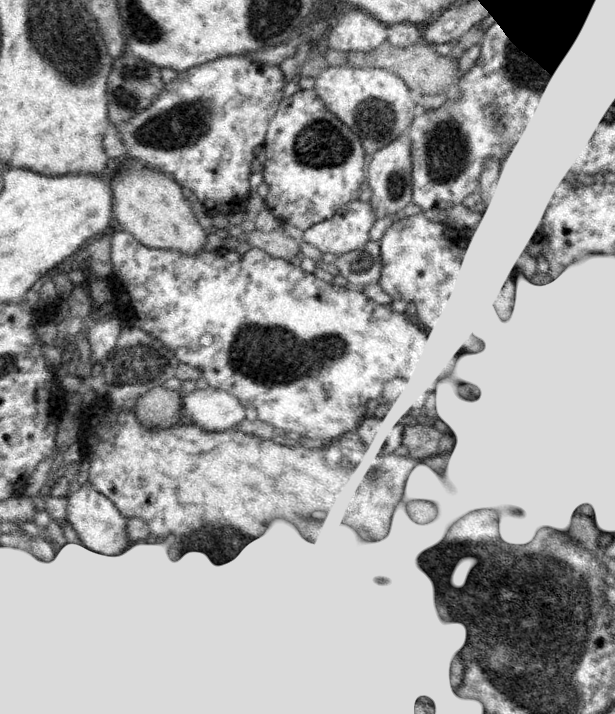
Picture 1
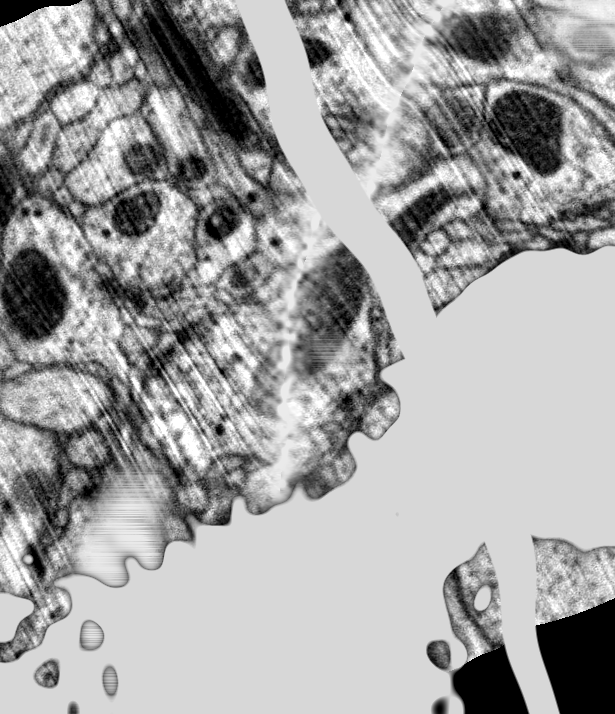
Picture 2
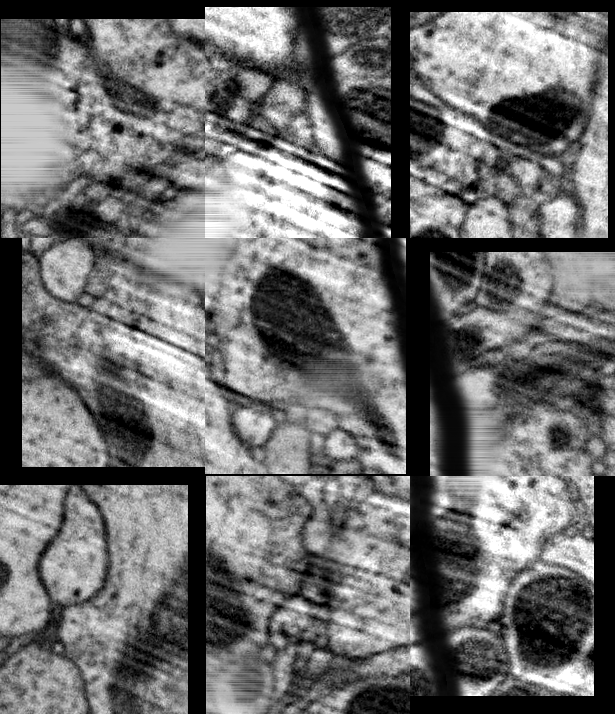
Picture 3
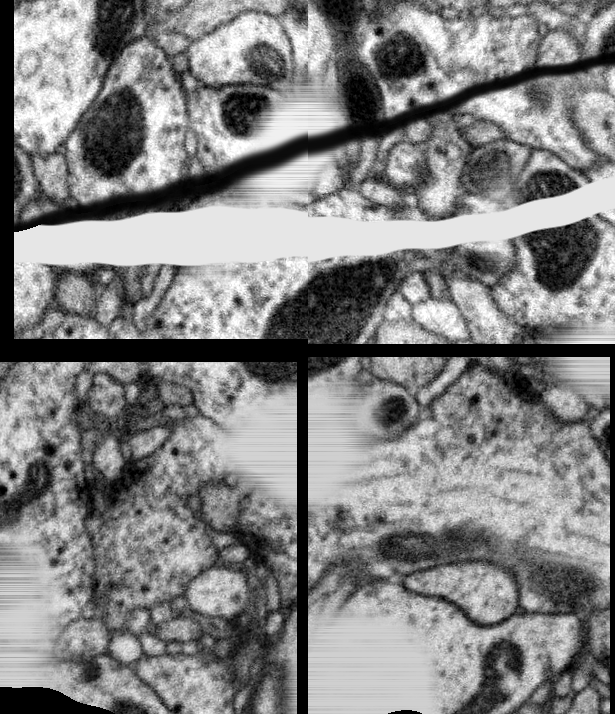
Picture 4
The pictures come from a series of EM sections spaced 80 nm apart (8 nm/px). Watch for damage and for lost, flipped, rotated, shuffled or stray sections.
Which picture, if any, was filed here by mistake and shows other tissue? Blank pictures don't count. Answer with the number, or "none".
none

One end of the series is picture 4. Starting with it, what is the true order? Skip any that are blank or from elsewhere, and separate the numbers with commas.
4, 2, 3, 1

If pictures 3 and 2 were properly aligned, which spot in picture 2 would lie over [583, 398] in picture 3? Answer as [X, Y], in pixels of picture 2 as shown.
[229, 56]

